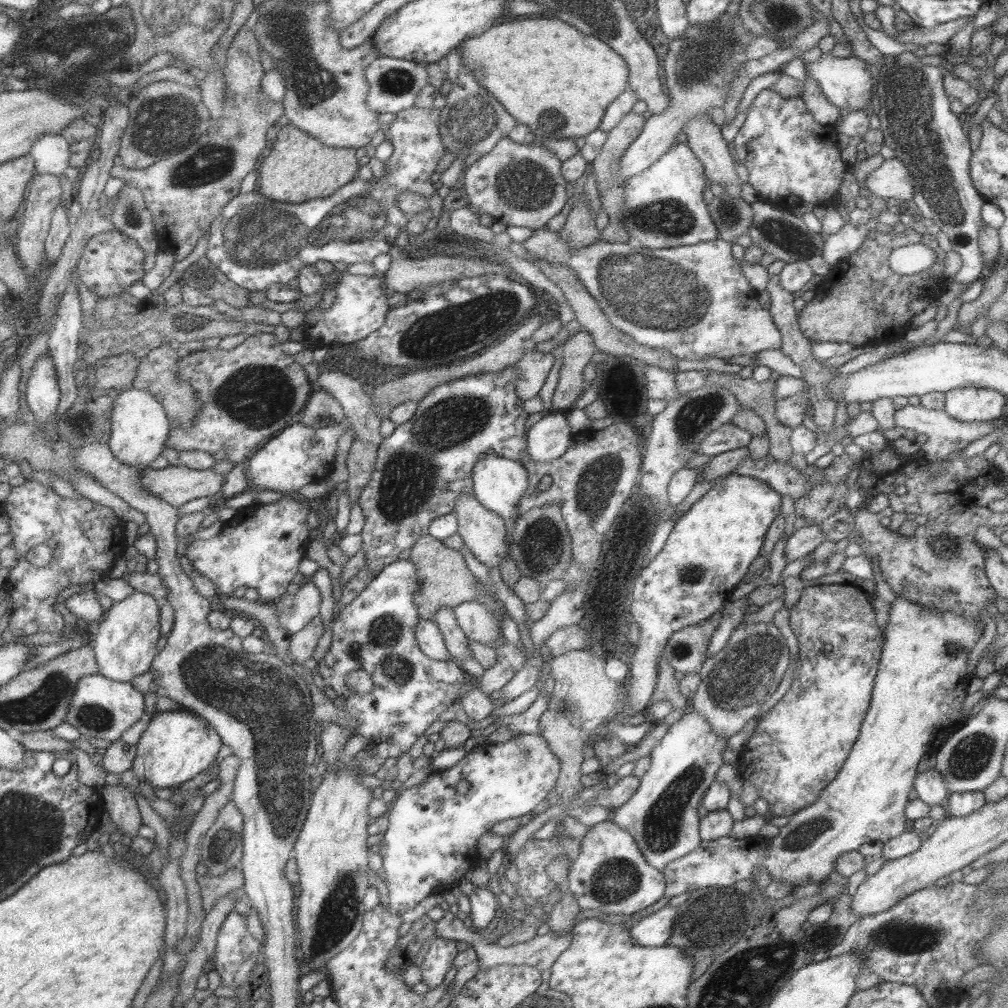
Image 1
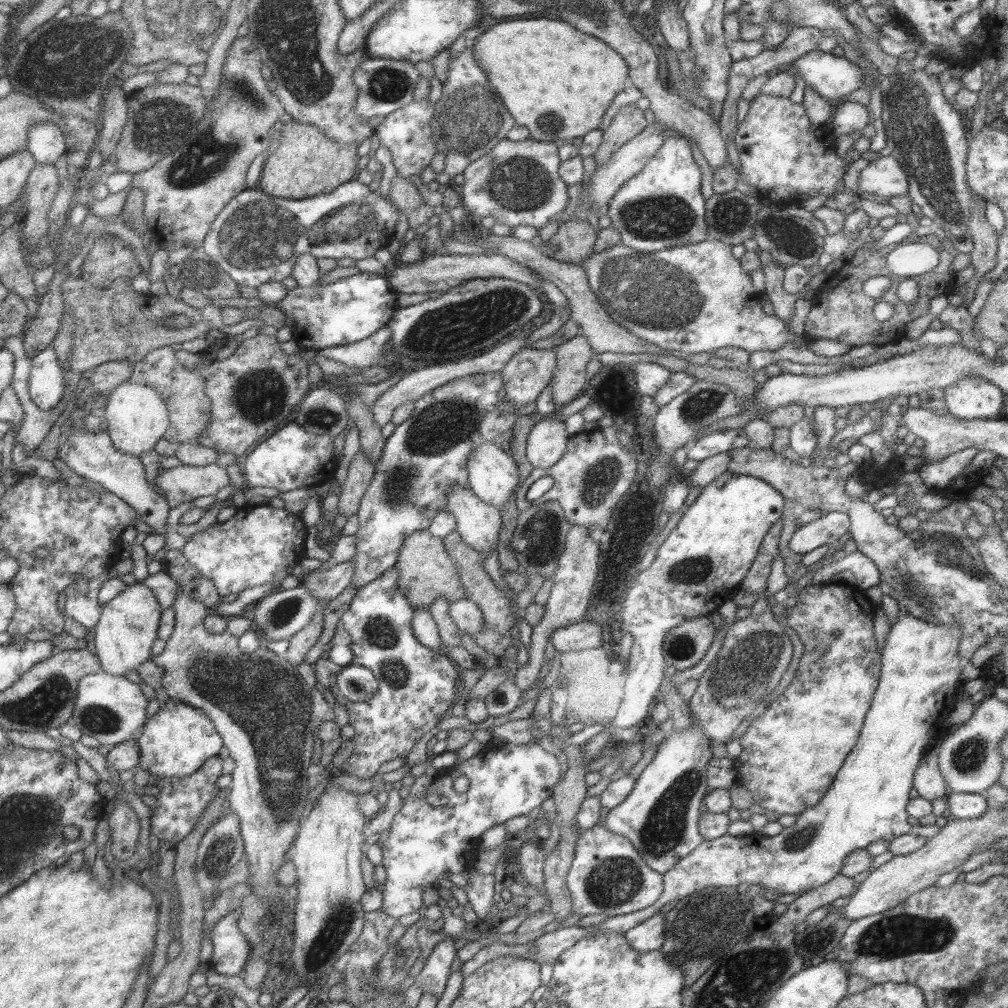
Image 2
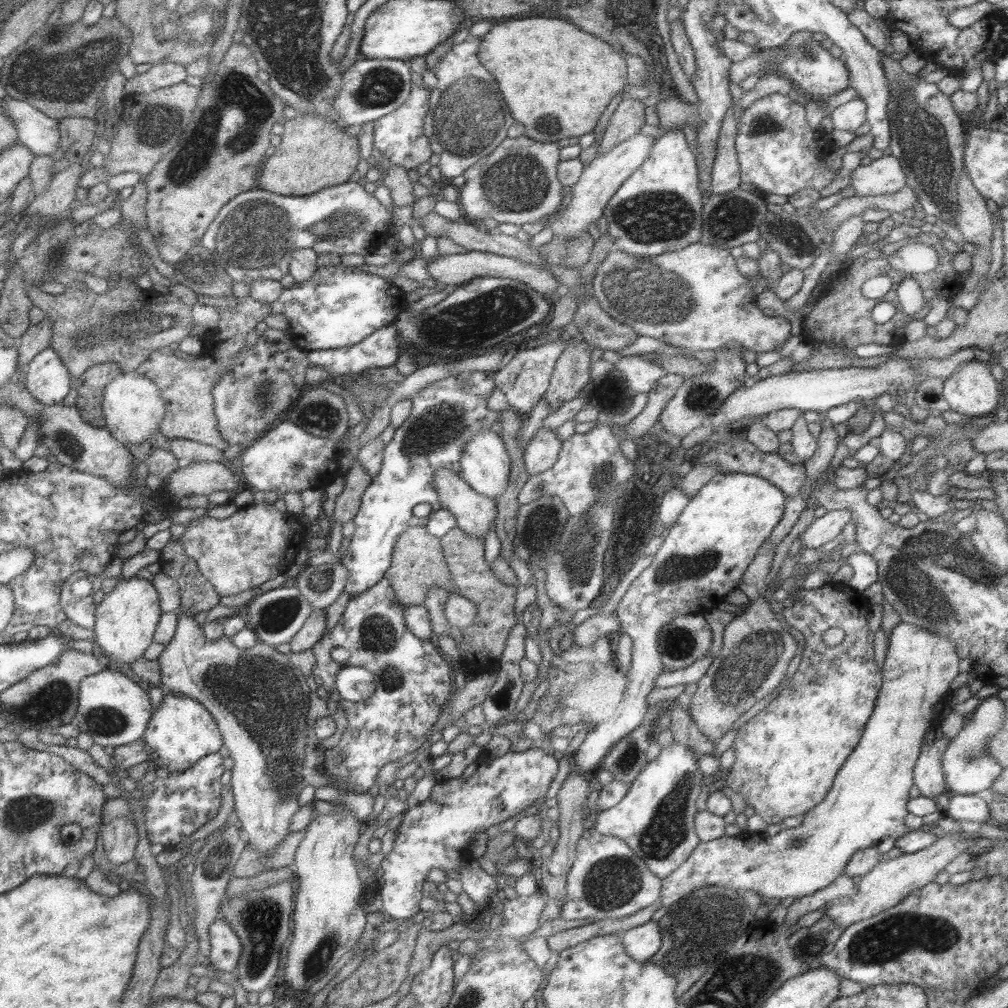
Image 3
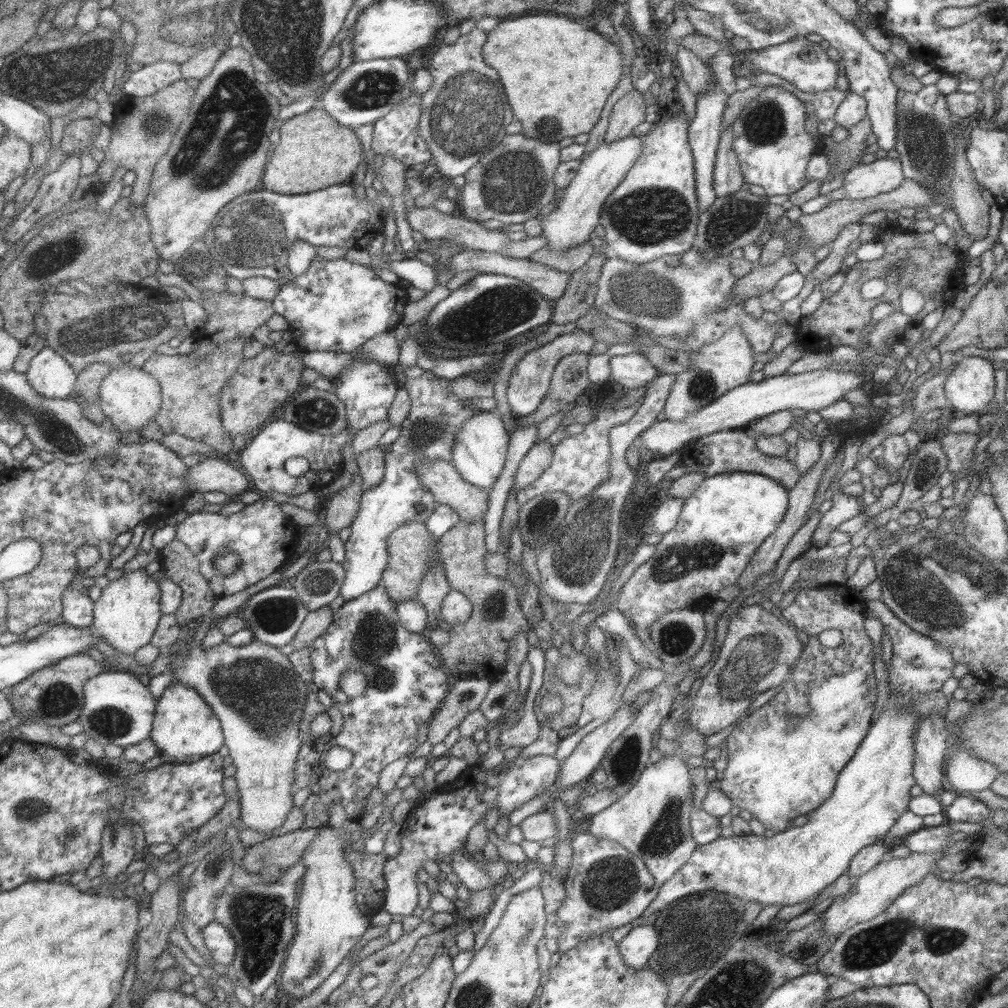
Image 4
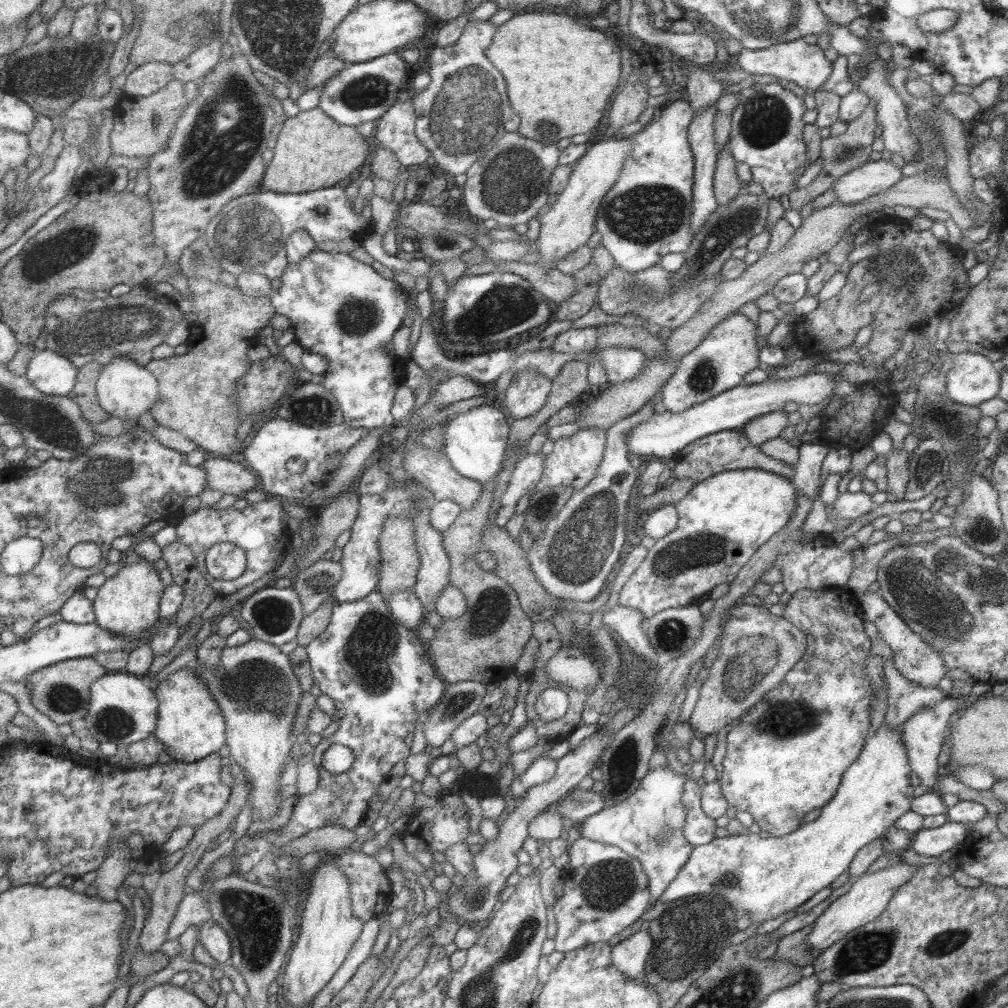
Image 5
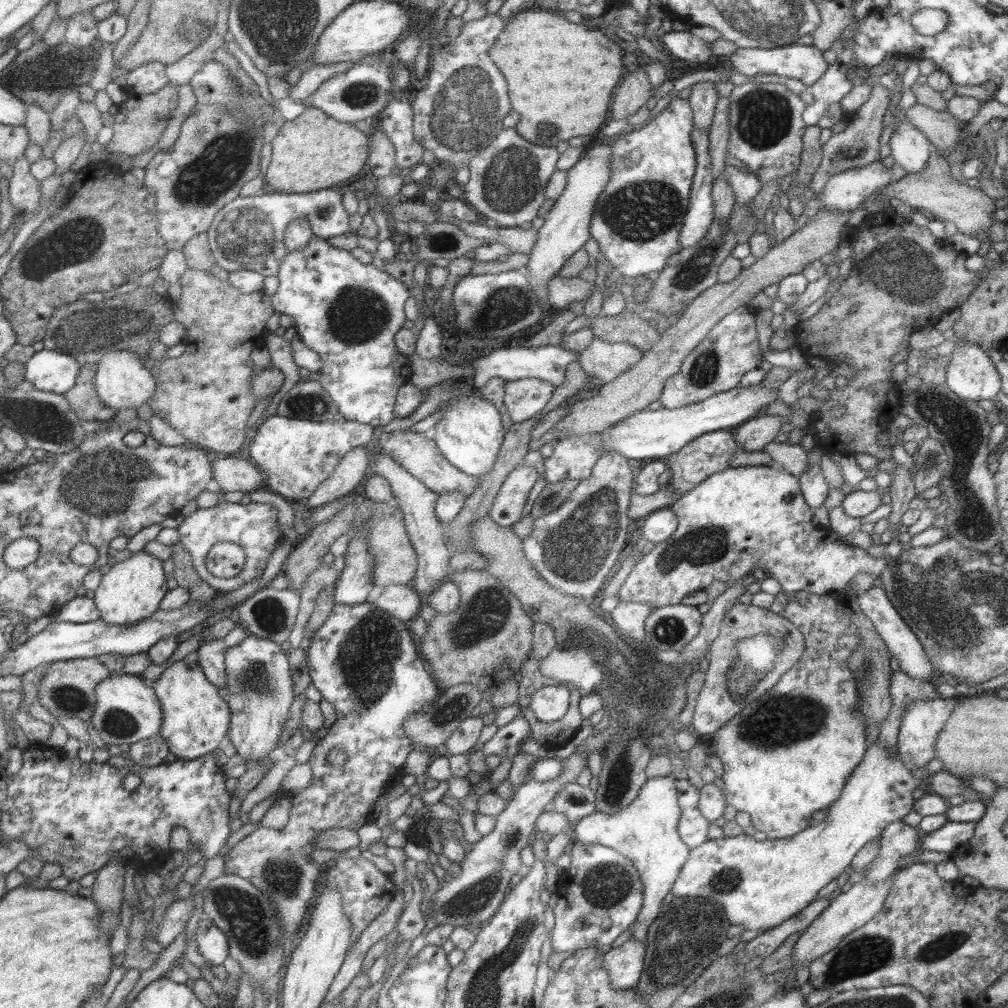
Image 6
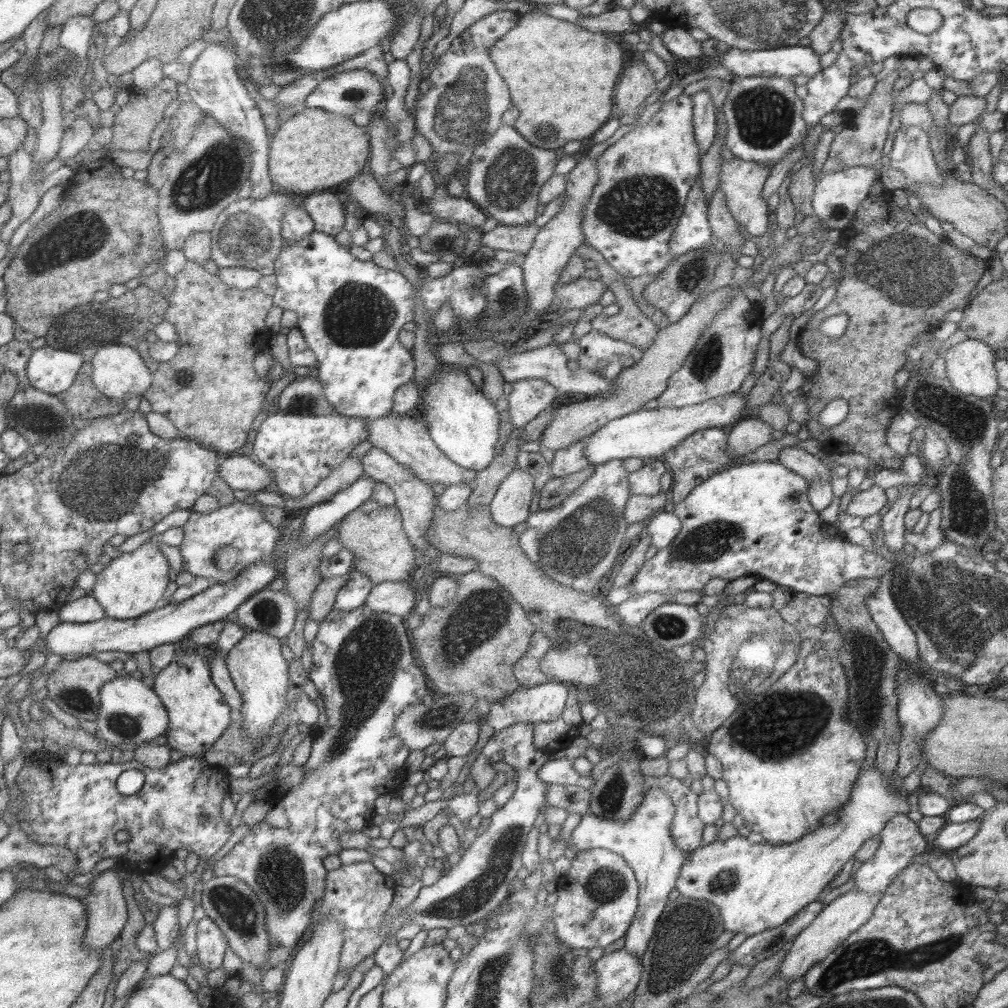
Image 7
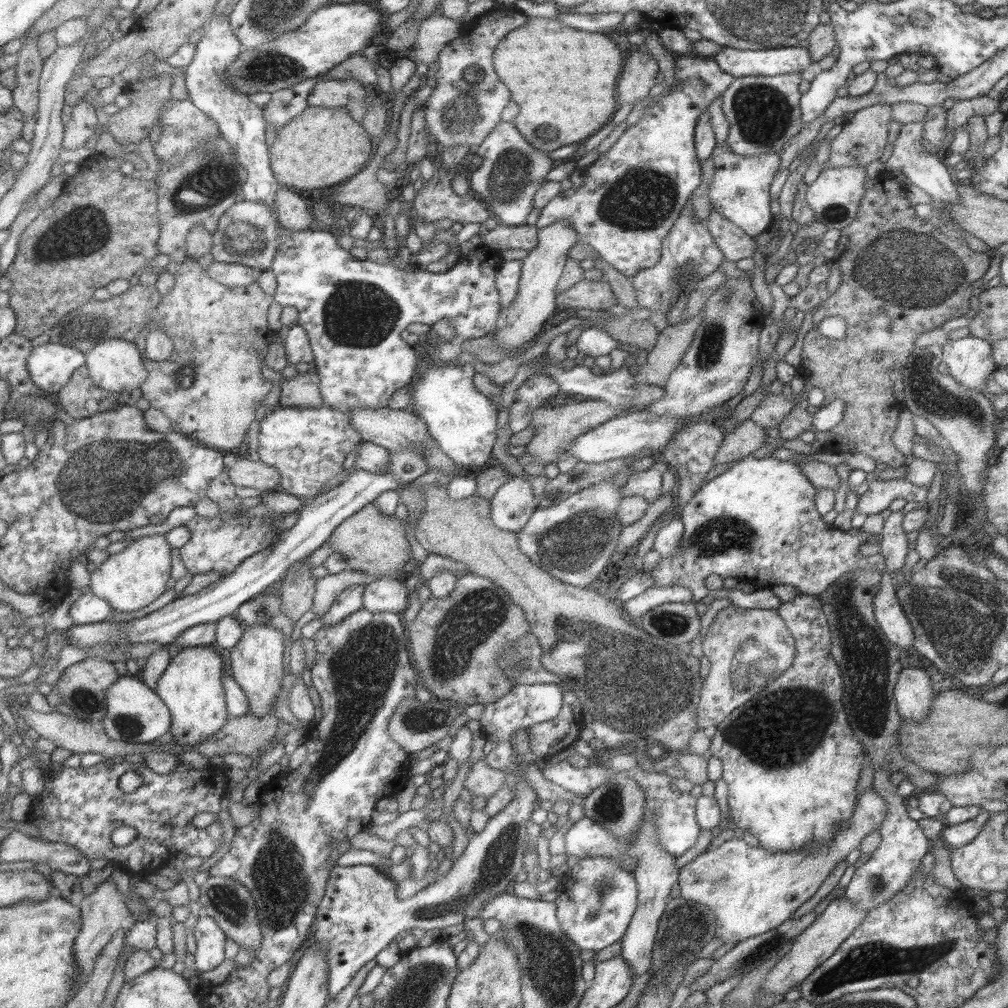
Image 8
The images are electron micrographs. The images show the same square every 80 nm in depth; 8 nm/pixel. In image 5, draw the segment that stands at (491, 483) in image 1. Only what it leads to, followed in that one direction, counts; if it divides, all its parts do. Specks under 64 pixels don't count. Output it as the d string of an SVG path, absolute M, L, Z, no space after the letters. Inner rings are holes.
M494 403L456 414L443 429L443 454L459 474L483 484L500 470L508 441L508 425L505 411Z

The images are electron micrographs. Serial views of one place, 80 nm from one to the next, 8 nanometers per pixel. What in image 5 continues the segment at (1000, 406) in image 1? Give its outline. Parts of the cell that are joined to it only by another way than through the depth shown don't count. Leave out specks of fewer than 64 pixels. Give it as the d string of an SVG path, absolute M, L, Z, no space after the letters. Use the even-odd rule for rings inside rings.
M961 352L948 357L947 397L957 404L977 406L998 394L1000 368L984 355Z

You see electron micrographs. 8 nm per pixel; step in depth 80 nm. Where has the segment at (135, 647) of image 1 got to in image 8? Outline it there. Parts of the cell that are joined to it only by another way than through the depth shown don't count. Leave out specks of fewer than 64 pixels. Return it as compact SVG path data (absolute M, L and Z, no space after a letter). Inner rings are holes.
M163 535L143 536L133 540L123 551L107 556L102 564L95 566L95 570L89 574L90 583L88 586L91 593L103 598L108 603L112 609L111 614L114 612L135 612L135 610L151 604L165 591L165 582L170 578L170 549L171 546L165 541Z

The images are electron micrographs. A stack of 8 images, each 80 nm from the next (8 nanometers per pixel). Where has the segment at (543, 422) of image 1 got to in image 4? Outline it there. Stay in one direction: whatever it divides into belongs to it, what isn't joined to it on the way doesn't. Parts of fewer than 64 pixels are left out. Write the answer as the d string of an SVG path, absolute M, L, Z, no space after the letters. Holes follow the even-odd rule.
M547 439L535 441L527 454L521 459L518 469L514 474L513 490L515 494L522 488L531 484L535 479L550 466L554 453L554 446L549 445Z

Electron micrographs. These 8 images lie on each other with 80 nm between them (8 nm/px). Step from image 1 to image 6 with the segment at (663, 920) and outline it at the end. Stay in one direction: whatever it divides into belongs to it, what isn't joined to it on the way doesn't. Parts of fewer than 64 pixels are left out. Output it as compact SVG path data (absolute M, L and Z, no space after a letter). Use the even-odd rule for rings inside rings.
M630 938L603 954L601 962L609 974L609 984L613 990L631 990L636 987L643 971L645 951L645 940Z

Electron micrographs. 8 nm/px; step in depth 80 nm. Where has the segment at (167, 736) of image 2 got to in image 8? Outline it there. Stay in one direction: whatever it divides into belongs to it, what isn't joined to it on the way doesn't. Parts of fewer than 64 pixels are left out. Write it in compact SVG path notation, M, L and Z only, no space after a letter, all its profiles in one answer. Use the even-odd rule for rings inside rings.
M212 646L185 647L173 651L167 668L158 676L155 694L170 712L172 742L195 746L213 736L229 718L221 684L223 662Z

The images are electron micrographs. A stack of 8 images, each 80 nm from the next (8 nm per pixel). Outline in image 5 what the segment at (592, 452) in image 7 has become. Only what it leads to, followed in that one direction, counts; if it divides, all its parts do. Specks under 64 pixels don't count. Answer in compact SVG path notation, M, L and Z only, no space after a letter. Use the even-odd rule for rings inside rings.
M809 371L789 380L765 379L756 384L739 384L723 391L721 394L708 398L699 404L685 409L679 414L665 411L653 413L650 418L640 422L629 431L626 440L628 454L637 456L653 455L664 461L671 461L673 456L682 450L687 444L722 430L740 430L745 424L758 416L779 411L785 406L785 402L795 404L821 404L825 398L834 394L835 380L827 373Z

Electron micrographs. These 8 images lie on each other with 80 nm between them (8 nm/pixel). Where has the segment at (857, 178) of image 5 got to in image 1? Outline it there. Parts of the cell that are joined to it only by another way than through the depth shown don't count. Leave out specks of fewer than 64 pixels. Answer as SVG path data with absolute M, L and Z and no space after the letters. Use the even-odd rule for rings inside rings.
M891 158L891 160L883 160L883 163L874 169L865 178L864 184L868 188L869 192L884 198L897 198L901 202L910 203L914 191L914 180L907 167L903 166L903 162L897 160L897 158Z

